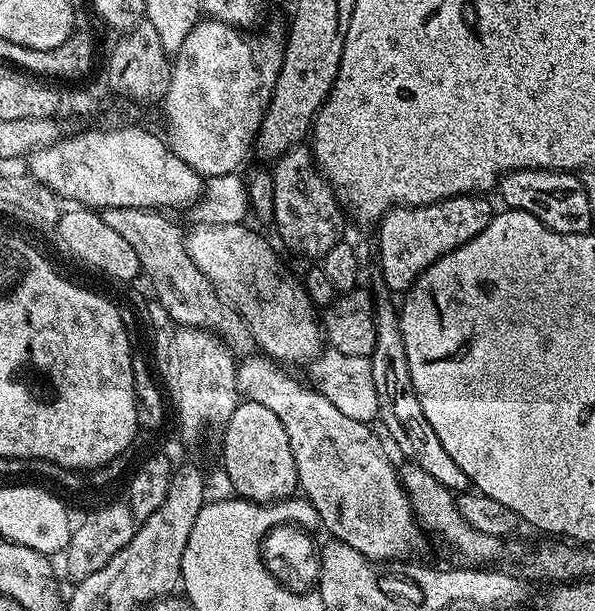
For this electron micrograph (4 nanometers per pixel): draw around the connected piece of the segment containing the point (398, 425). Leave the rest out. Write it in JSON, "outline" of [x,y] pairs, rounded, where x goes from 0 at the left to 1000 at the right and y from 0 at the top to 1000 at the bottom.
{"outline":[[[650,473],[630,476],[629,499],[629,576],[624,583],[629,609],[629,635],[635,640],[635,691],[645,696],[644,709],[659,715],[669,741],[679,748],[681,758],[709,766],[721,779],[729,779],[736,792],[756,804],[780,805],[788,800],[787,781],[763,759],[763,753],[743,733],[743,720],[729,714],[729,700],[716,687],[709,674],[709,661],[703,661],[703,648],[696,642],[696,628],[689,622],[689,596],[682,589],[682,563],[676,563],[672,542],[672,509],[667,496],[659,496],[661,483]]]}

